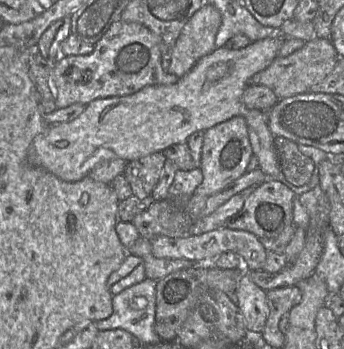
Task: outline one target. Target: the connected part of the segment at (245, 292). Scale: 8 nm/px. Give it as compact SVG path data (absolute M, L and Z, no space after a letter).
M244 270L241 275L235 292L235 303L244 316L247 330L262 333L270 314L267 292L251 280L249 272Z

